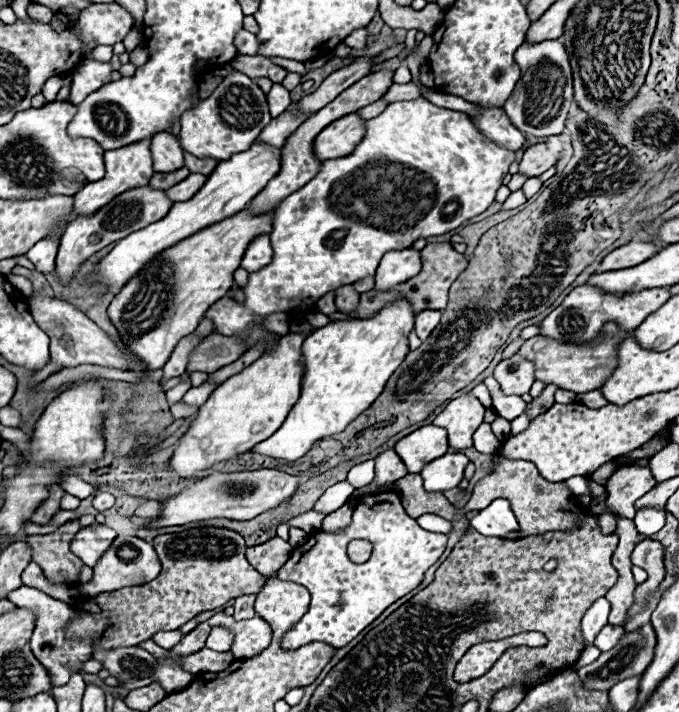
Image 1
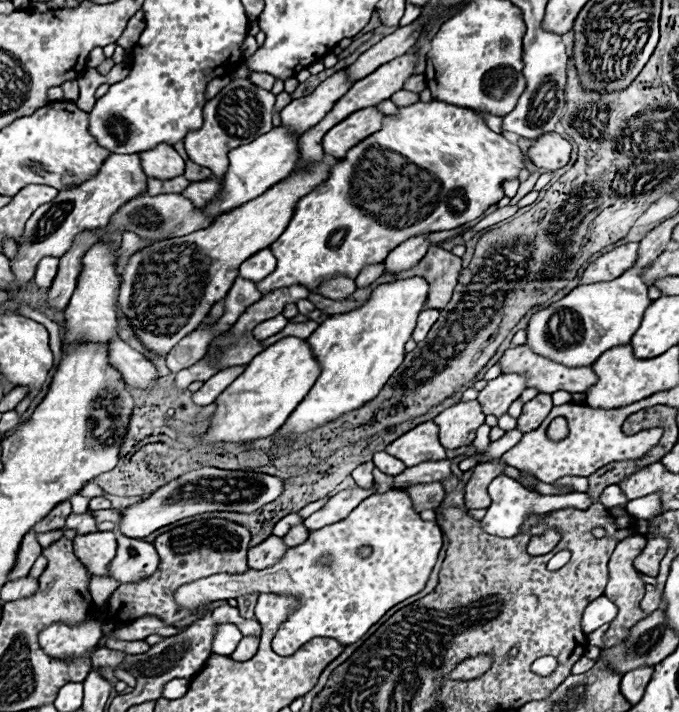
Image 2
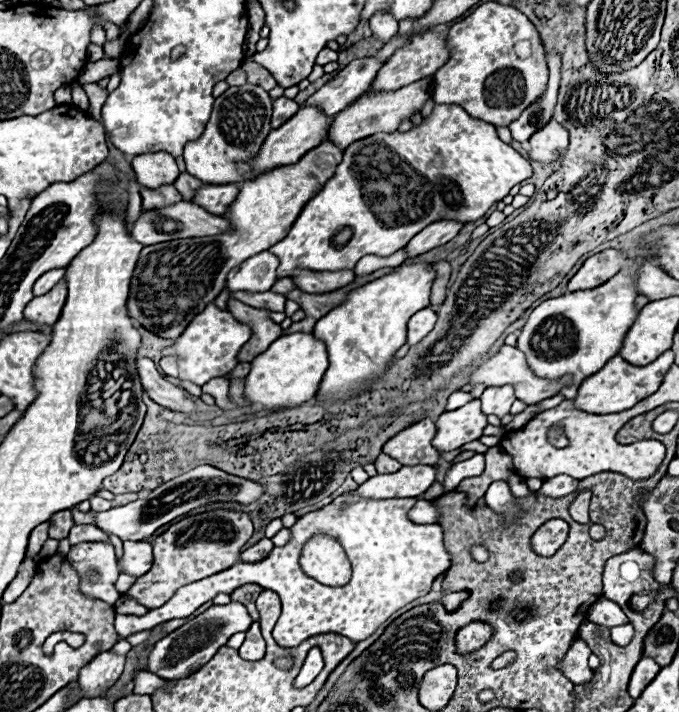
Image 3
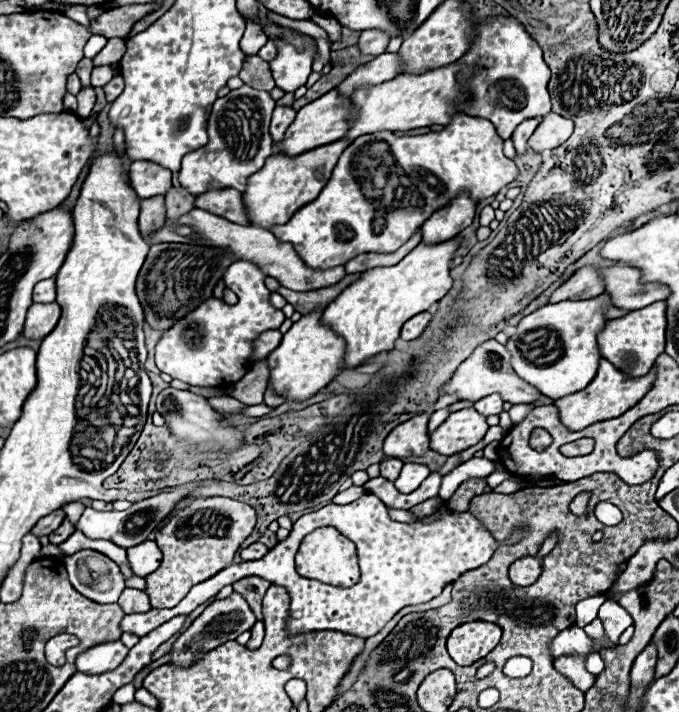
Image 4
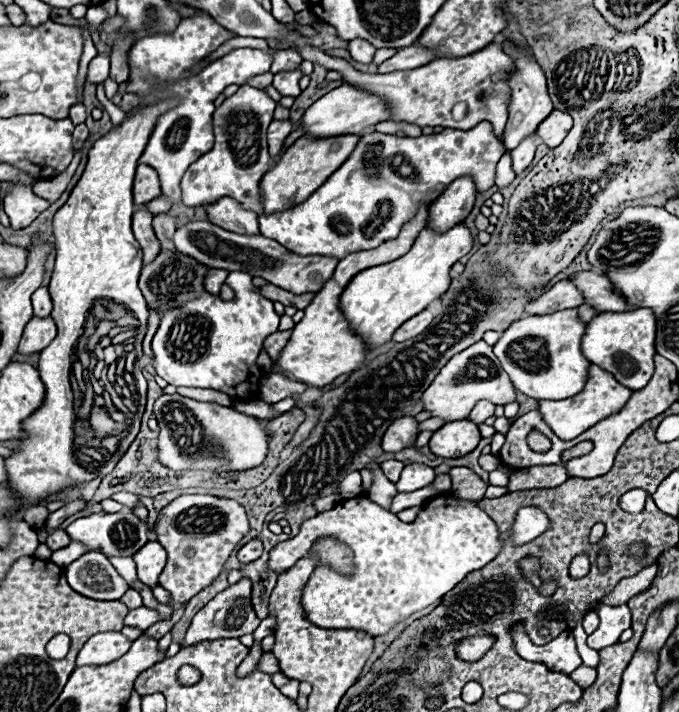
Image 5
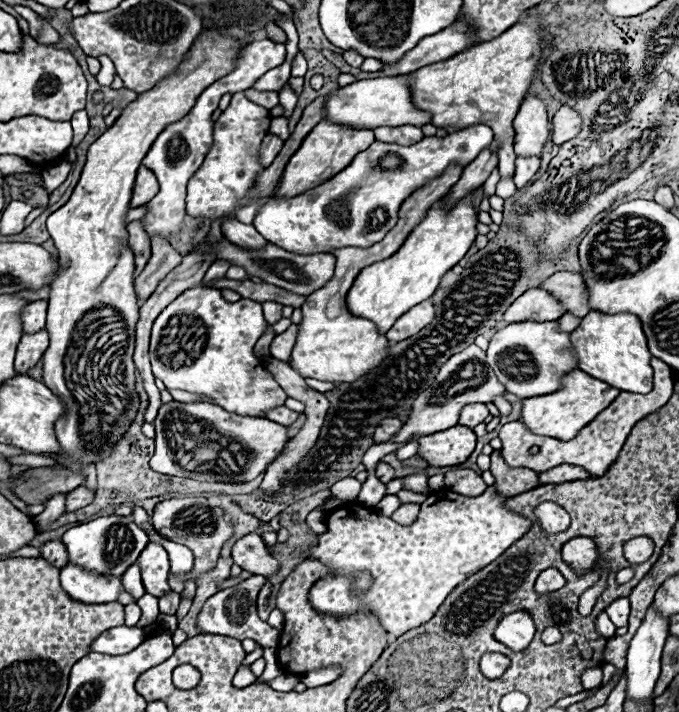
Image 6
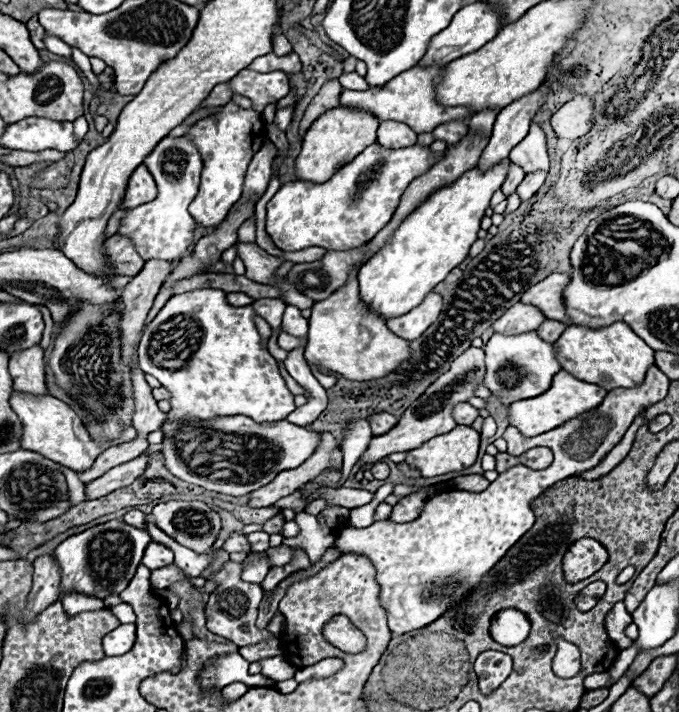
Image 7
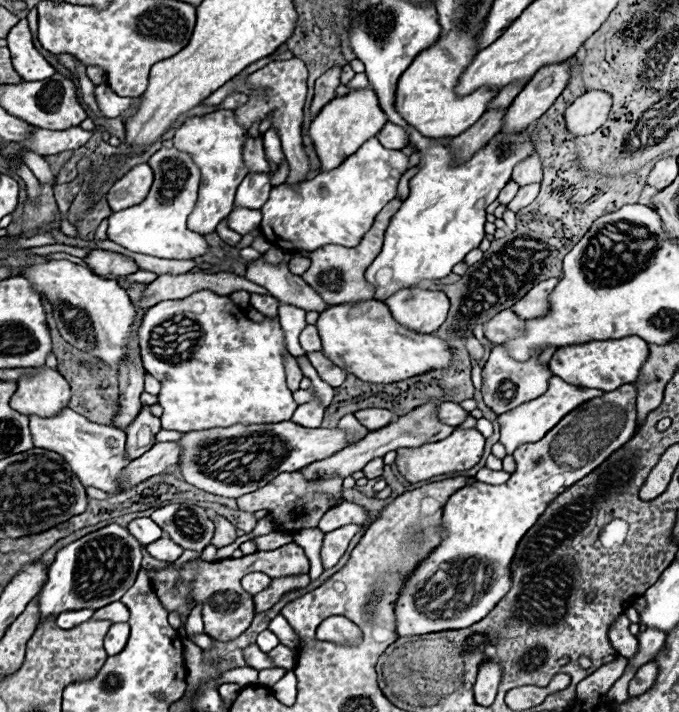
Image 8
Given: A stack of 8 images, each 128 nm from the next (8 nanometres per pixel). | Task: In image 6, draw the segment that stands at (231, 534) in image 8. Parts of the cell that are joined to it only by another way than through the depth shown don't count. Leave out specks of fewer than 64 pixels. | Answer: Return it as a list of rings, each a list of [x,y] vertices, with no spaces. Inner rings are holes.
[[[246,534],[232,548],[234,562],[254,574],[274,576],[280,570],[280,562],[266,552],[266,546],[258,534]]]

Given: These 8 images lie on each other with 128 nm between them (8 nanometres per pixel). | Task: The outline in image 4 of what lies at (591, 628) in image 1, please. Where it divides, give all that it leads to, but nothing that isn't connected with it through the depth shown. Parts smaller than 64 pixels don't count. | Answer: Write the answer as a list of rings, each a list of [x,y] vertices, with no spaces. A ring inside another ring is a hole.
[[[606,600],[600,610],[598,610],[598,618],[602,620],[604,624],[604,634],[606,634],[606,640],[610,644],[618,644],[620,634],[632,626],[632,618],[628,616],[628,612],[618,604],[618,602],[612,602],[612,600]]]

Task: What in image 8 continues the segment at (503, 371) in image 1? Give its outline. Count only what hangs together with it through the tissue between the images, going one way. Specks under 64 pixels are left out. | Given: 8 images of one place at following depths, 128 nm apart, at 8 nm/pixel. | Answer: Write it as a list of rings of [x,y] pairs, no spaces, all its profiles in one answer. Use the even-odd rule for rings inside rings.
[[[444,402],[444,404],[440,404],[440,406],[438,406],[436,416],[438,416],[438,420],[440,420],[440,422],[456,426],[456,424],[460,424],[460,420],[464,420],[464,416],[468,416],[468,412],[464,412],[464,410],[460,408],[460,404]]]

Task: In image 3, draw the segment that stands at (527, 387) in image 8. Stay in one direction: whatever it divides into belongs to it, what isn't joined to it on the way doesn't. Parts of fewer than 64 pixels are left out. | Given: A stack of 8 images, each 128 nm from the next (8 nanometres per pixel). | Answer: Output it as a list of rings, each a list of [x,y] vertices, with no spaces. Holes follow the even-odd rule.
[[[646,258],[630,262],[628,268],[620,270],[612,280],[598,288],[542,302],[532,310],[520,330],[516,348],[526,354],[526,362],[538,378],[560,380],[564,376],[572,376],[572,382],[560,390],[566,400],[572,400],[582,380],[596,374],[620,350],[624,334],[638,316],[638,310],[634,308],[634,274],[642,262],[646,262]]]

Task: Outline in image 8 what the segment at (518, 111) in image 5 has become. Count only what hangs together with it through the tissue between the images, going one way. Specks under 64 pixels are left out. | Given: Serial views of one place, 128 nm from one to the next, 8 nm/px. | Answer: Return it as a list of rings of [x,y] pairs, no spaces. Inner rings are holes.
[[[532,154],[532,158],[520,162],[516,168],[514,168],[514,174],[512,174],[512,180],[518,184],[518,186],[528,186],[528,184],[538,184],[542,180],[542,164],[540,164],[540,158],[538,154]]]

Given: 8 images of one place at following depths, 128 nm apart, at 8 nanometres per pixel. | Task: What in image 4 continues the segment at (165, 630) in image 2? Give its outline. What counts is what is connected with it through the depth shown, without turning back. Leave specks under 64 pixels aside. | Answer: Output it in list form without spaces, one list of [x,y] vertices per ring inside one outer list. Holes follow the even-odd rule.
[[[124,588],[124,592],[120,594],[118,604],[122,606],[122,610],[126,614],[148,612],[150,610],[150,600],[148,600],[146,592],[144,590],[136,590],[136,588]]]

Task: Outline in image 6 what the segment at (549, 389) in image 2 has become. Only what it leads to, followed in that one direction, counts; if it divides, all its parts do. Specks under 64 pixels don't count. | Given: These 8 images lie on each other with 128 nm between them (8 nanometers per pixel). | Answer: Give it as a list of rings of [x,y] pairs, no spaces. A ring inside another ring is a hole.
[[[470,344],[466,350],[454,354],[440,368],[440,372],[438,372],[436,380],[432,382],[432,386],[428,390],[424,390],[414,400],[412,414],[408,416],[406,424],[388,442],[410,442],[410,440],[416,440],[420,436],[430,436],[434,432],[448,430],[448,428],[458,424],[460,408],[464,408],[464,404],[472,404],[472,402],[484,402],[486,404],[486,402],[492,402],[494,396],[502,396],[506,390],[496,380],[494,372],[486,372],[488,366],[486,366],[484,358],[486,358],[486,354],[474,344]]]

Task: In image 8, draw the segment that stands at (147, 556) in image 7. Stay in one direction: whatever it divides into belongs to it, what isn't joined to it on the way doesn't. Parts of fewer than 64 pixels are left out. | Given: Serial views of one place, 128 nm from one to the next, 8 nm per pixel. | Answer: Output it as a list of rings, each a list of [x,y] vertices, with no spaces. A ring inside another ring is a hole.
[[[160,538],[160,540],[156,540],[156,542],[152,542],[152,544],[148,544],[146,546],[146,550],[150,552],[150,556],[152,558],[158,558],[158,560],[162,560],[162,562],[174,562],[174,560],[178,560],[180,558],[180,554],[184,552],[184,548],[180,548],[178,544],[174,544],[170,538]]]

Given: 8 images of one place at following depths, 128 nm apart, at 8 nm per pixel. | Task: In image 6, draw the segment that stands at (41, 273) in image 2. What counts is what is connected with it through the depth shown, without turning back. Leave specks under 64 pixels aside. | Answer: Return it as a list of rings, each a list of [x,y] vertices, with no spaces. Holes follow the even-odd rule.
[[[46,300],[30,302],[20,312],[20,322],[22,322],[22,334],[32,334],[42,330],[46,324]]]

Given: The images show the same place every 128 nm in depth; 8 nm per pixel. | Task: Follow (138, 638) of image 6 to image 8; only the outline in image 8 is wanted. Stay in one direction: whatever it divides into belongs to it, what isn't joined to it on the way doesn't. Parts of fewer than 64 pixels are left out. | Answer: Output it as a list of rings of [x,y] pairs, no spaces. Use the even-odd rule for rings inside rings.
[[[120,622],[120,624],[112,624],[112,628],[108,630],[106,638],[104,638],[104,648],[108,652],[108,656],[114,656],[116,652],[124,650],[124,644],[128,642],[128,624]]]

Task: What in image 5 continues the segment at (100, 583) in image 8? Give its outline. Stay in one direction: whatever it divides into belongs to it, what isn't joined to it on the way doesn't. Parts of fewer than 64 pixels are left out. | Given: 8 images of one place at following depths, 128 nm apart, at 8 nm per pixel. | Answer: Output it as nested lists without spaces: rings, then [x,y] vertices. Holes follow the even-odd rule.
[[[116,512],[116,514],[90,514],[86,518],[78,518],[66,528],[70,540],[82,542],[88,550],[96,550],[110,556],[134,556],[146,544],[146,526],[132,512]]]

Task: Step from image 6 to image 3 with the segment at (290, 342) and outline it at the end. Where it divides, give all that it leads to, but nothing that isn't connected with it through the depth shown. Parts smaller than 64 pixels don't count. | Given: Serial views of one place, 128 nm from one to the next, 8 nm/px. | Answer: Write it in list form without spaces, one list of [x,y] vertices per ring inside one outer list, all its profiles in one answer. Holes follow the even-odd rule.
[[[234,296],[228,298],[228,310],[236,316],[236,320],[246,322],[252,326],[252,338],[244,348],[240,350],[240,362],[252,362],[256,356],[260,356],[274,340],[282,336],[282,328],[278,324],[272,324],[268,320],[268,310],[258,310],[252,306],[242,304]]]

